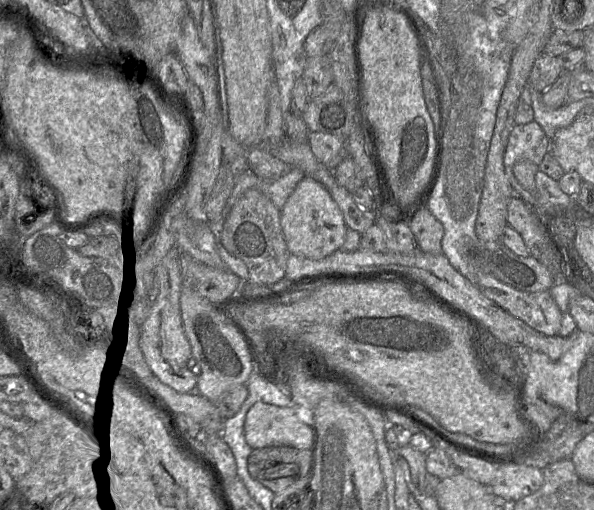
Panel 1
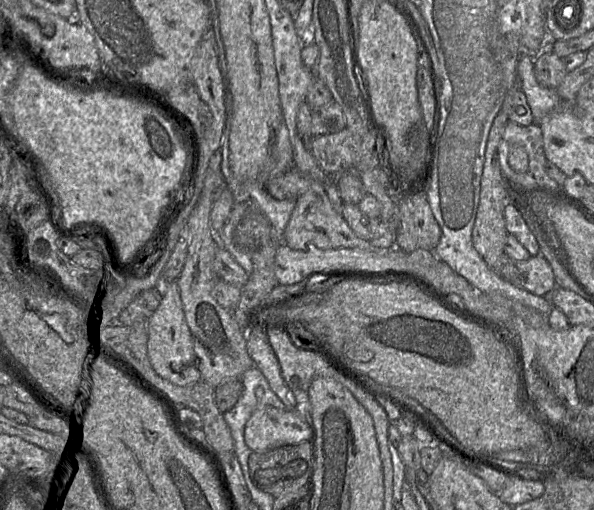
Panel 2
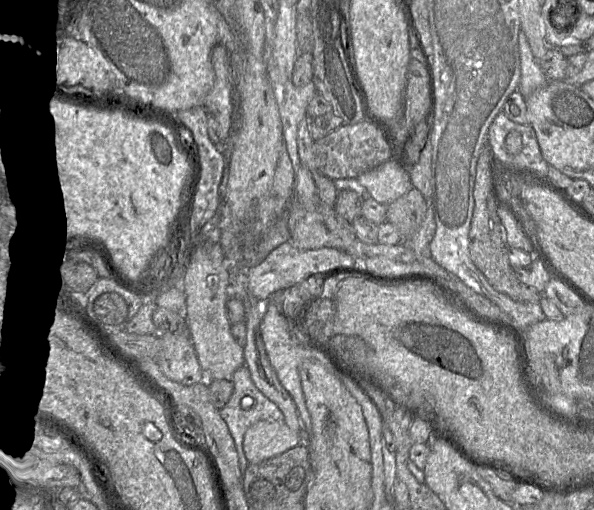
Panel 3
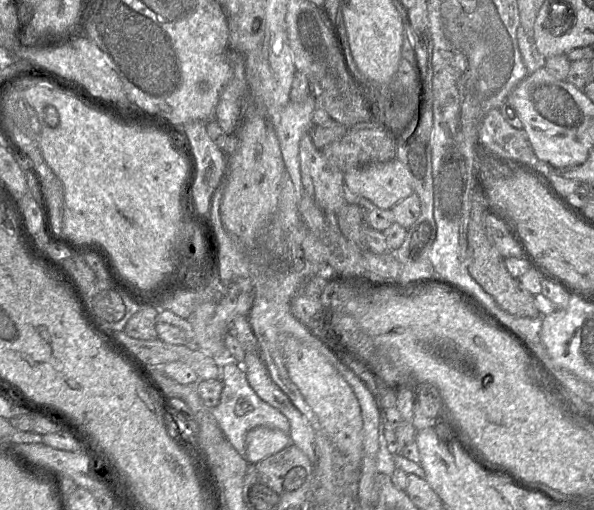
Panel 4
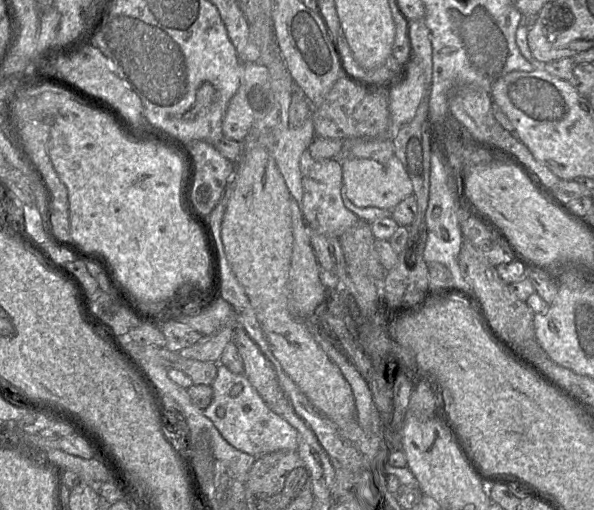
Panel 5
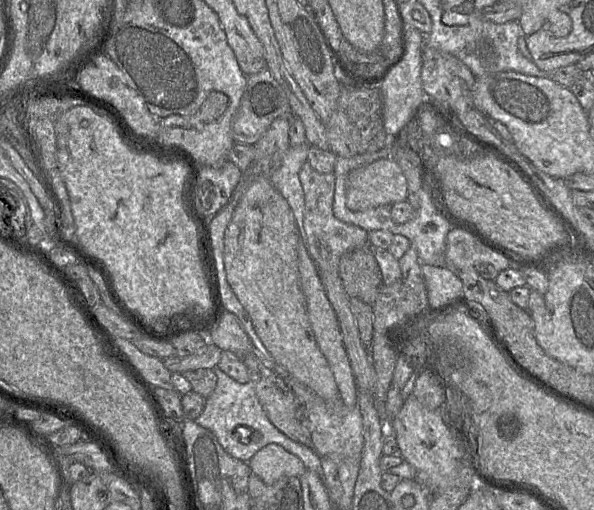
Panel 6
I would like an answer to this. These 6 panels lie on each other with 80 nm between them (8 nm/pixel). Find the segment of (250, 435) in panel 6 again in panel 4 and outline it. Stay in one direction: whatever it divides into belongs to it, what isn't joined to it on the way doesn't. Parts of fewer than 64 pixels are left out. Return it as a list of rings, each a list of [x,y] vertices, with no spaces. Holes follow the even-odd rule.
[[[224,361],[220,366],[220,379],[223,382],[223,390],[218,405],[211,409],[212,414],[226,438],[243,458],[246,459],[247,454],[246,435],[251,429],[266,426],[290,433],[288,419],[257,395],[247,380],[242,364]]]

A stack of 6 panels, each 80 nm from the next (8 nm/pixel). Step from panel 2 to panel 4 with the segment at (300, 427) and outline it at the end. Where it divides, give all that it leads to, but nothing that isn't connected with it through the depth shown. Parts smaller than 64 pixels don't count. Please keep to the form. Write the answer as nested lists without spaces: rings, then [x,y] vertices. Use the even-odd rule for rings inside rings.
[[[266,426],[255,427],[246,435],[246,460],[249,464],[258,463],[290,444],[292,444],[290,433]]]

